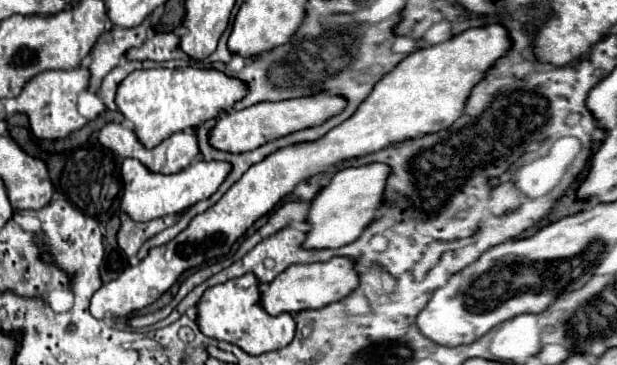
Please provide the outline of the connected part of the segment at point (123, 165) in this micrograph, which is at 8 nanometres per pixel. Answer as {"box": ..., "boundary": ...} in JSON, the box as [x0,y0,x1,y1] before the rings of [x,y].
{"box":[118,159,230,221],"boundary":[[[120,159],[118,161],[118,173],[120,173],[120,183],[122,183],[120,209],[132,221],[152,221],[156,217],[176,215],[180,211],[186,211],[190,205],[202,199],[208,199],[212,193],[216,193],[218,185],[226,179],[228,171],[230,171],[228,163],[198,161],[176,175],[158,175],[158,173],[148,171],[136,159]]]}

